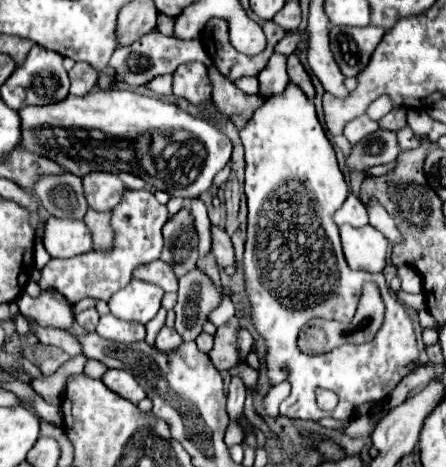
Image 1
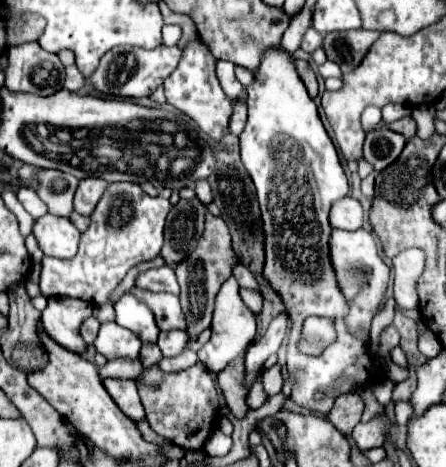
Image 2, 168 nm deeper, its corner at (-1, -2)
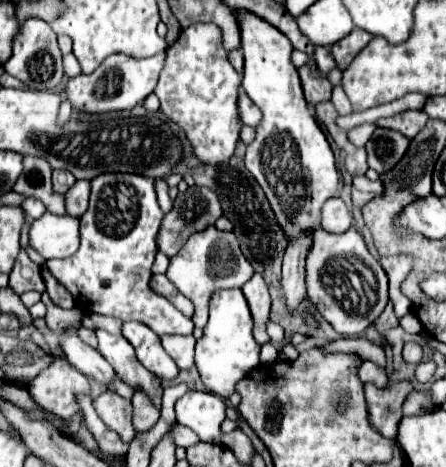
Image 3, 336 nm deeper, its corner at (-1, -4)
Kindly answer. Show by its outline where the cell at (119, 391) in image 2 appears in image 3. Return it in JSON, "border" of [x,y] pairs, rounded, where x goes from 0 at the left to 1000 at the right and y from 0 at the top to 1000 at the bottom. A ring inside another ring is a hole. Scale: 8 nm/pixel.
{"border":[[[231,837],[213,859],[209,872],[217,889],[231,897],[231,906],[271,931],[280,949],[294,949],[303,927],[298,927],[298,872],[294,854],[276,854],[253,837]]]}

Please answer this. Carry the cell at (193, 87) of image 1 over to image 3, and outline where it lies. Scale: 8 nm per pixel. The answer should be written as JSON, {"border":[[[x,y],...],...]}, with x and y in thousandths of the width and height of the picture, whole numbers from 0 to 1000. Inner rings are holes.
{"border":[[[433,49],[428,58],[410,62],[397,92],[374,105],[374,131],[361,152],[348,203],[361,216],[361,238],[392,259],[415,289],[424,293],[437,332],[469,353],[487,353],[509,345],[536,302],[536,246],[531,246],[531,195],[540,182],[540,161],[522,148],[522,139],[509,126],[509,113],[496,96],[496,66],[478,49]]]}

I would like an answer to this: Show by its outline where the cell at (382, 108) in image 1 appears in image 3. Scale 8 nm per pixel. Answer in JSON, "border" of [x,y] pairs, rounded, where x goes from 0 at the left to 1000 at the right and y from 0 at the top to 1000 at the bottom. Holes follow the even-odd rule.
{"border":[[[814,263],[814,268],[800,268],[800,272],[791,272],[791,276],[783,281],[783,298],[787,298],[800,315],[814,315],[814,310],[827,302],[827,293],[832,293],[836,281],[841,281],[841,268],[836,268],[836,263]]]}

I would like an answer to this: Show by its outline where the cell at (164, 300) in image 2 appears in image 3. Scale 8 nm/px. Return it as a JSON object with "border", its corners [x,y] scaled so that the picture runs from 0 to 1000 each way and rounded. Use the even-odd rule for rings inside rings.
{"border":[[[235,370],[204,388],[204,430],[195,456],[182,465],[182,529],[168,546],[150,555],[110,555],[101,567],[114,589],[164,632],[168,653],[200,662],[222,675],[249,675],[271,687],[316,687],[334,696],[352,717],[397,713],[397,717],[428,717],[433,687],[415,679],[383,645],[343,627],[334,615],[339,597],[339,567],[352,546],[352,495],[365,473],[365,448],[352,435],[343,383],[316,375],[285,375],[285,370]]]}

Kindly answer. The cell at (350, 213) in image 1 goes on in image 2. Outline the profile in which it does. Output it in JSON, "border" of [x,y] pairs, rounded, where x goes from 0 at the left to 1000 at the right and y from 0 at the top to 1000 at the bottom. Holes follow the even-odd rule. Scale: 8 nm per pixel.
{"border":[[[769,422],[742,439],[738,456],[738,478],[751,490],[778,490],[796,495],[814,478],[814,448],[809,435],[796,430],[791,422]]]}

